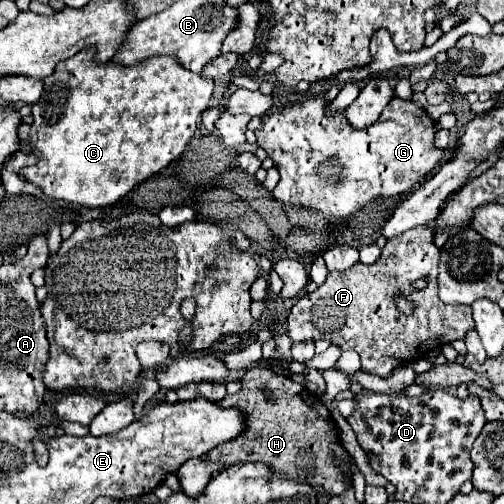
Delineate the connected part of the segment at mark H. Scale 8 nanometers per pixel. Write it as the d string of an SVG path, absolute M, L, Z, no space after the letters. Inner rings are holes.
M268 366L248 368L240 380L242 380L244 388L232 396L232 406L238 408L246 416L246 430L240 436L236 436L234 440L214 446L212 452L202 454L200 458L202 460L218 460L224 464L224 468L230 468L238 462L240 464L260 462L260 464L266 464L274 474L282 474L290 480L298 480L300 484L310 484L310 486L326 492L328 496L338 496L344 490L348 490L348 486L352 484L352 464L348 462L348 452L340 444L338 428L336 428L334 420L330 418L328 408L324 412L324 402L316 394L308 392L302 384L298 384L282 374L276 374ZM264 390L270 390L272 398L266 398Z

